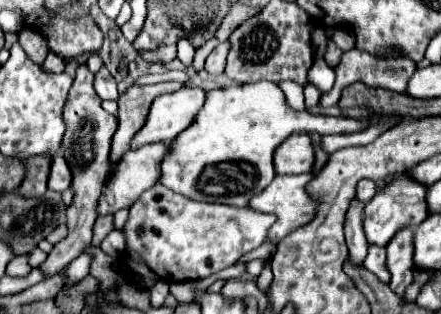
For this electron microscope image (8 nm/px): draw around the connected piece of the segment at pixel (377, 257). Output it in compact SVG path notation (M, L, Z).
M369 245L369 255L365 259L365 267L375 273L381 281L389 283L389 273L385 269L385 249L383 247L375 247L375 245Z

